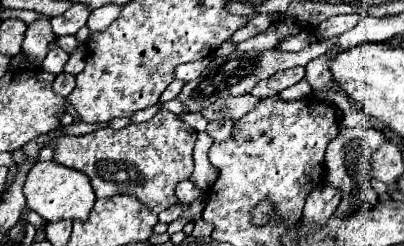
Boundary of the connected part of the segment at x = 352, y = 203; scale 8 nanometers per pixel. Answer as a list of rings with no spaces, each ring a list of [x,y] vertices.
[[[346,128],[328,144],[326,158],[324,158],[324,166],[328,170],[328,184],[332,184],[334,188],[340,188],[344,192],[342,202],[336,210],[338,216],[346,216],[348,212],[354,212],[356,208],[364,208],[366,202],[370,204],[370,202],[378,200],[378,194],[370,186],[370,178],[372,178],[370,156],[378,148],[378,144],[382,144],[382,142],[384,142],[384,136],[382,136],[380,130],[374,130],[374,128],[368,128],[368,130]]]

